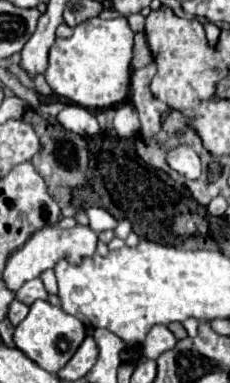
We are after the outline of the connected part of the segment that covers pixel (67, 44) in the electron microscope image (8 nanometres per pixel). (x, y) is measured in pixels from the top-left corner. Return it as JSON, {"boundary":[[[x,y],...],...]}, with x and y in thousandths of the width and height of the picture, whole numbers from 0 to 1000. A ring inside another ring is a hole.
{"boundary":[[[543,42],[500,52],[370,52],[361,63],[326,68],[309,99],[248,99],[222,120],[196,209],[248,251],[291,256],[335,277],[396,287],[483,282],[552,256],[570,131],[578,78],[561,73]]]}

